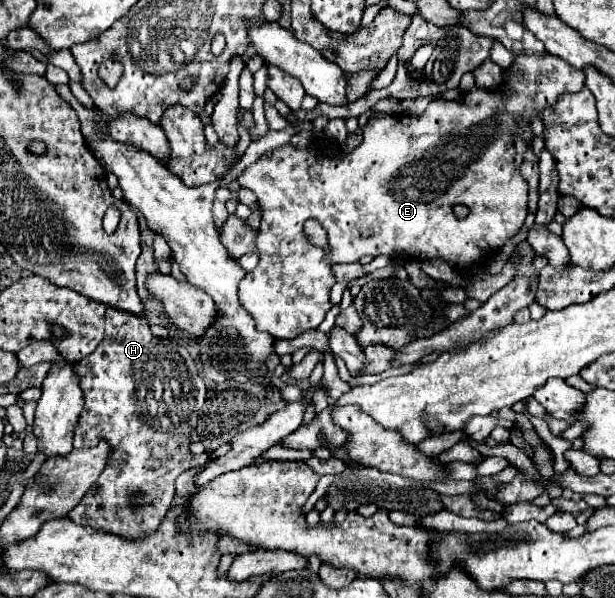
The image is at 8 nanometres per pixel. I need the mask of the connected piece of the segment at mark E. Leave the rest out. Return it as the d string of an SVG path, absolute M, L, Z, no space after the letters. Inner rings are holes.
M549 54L517 56L513 68L505 74L507 78L499 92L473 88L457 100L433 100L421 116L371 116L363 128L363 142L353 152L333 152L325 140L313 140L307 148L283 144L263 152L257 162L243 170L237 180L243 188L255 192L263 210L255 240L259 264L239 282L239 302L255 320L257 330L273 334L273 338L289 340L317 328L333 306L329 294L335 284L335 264L359 262L365 254L401 252L415 260L443 258L457 270L467 270L519 232L527 216L527 182L515 166L511 136L523 126L525 130L519 136L531 140L531 114L535 110L541 114L543 108L553 104L563 92L579 92L585 84L585 74ZM455 204L469 208L463 220L453 216ZM309 218L327 230L329 252L313 246L305 238L303 224Z

